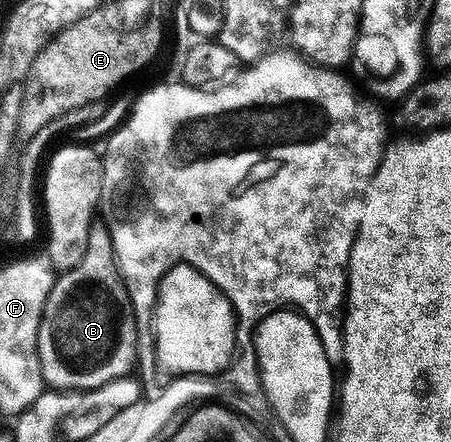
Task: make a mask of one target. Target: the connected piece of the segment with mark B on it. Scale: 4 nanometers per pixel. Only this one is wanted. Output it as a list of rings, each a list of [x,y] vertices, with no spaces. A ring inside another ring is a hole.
[[[94,223],[80,263],[57,274],[46,300],[38,328],[42,379],[58,391],[95,389],[127,376],[135,368],[136,355],[137,319],[114,259],[110,230]]]

